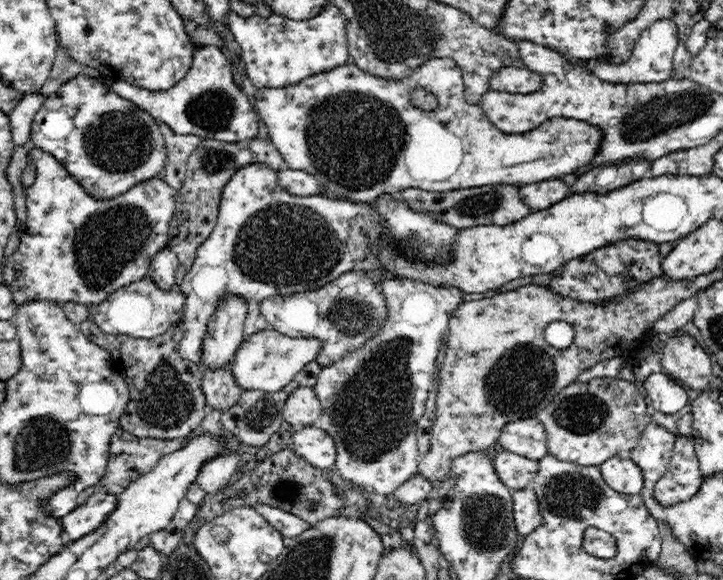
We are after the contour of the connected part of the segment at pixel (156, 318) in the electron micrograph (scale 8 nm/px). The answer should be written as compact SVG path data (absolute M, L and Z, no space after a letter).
M149 275L122 286L110 293L105 301L90 305L88 320L98 324L106 334L122 334L134 338L151 339L164 334L175 324L180 324L185 310L185 295L178 284L164 289Z

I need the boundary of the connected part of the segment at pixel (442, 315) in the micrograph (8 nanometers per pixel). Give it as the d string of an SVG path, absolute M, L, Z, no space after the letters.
M398 276L384 278L380 287L386 299L386 323L364 346L356 347L338 362L323 367L313 389L323 412L320 415L320 426L333 438L337 446L334 468L339 470L340 476L356 486L363 486L364 492L393 494L415 474L421 461L417 422L425 413L428 394L435 385L436 356L445 347L450 315L467 296L460 289L423 284Z

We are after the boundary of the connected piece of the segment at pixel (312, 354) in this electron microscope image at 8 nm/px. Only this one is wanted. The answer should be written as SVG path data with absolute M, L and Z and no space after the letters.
M274 329L263 330L243 339L231 360L231 373L240 390L278 392L305 368L322 350L322 339L292 338Z

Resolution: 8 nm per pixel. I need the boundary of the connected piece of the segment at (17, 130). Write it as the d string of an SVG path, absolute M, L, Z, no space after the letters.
M39 92L26 94L9 114L15 146L29 146L34 116L40 110L42 104L44 104L45 98L46 96L43 96Z

